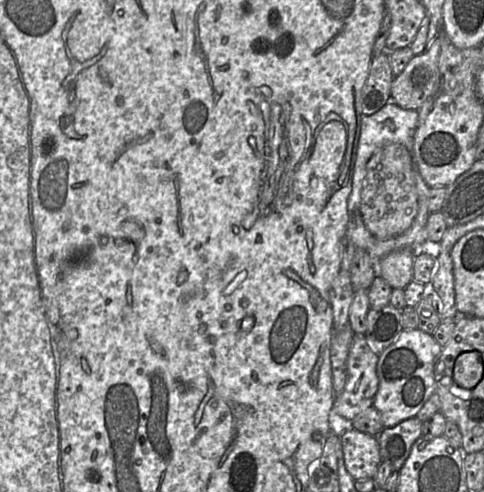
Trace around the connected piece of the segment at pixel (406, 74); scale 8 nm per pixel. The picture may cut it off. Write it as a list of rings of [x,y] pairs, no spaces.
[[[445,32],[420,55],[414,55],[404,70],[393,78],[390,101],[403,109],[418,110],[437,90],[439,83],[439,55]]]

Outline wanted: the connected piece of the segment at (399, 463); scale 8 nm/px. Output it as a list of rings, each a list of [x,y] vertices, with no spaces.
[[[417,417],[404,420],[393,427],[383,428],[377,435],[380,448],[381,461],[391,464],[394,471],[400,471],[408,458],[413,443],[422,436],[422,423]]]

